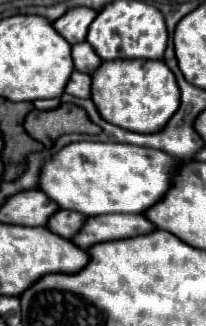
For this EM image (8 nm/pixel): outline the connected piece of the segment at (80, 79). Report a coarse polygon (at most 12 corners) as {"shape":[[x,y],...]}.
{"shape":[[72,71],[66,93],[90,97],[90,75]]}

